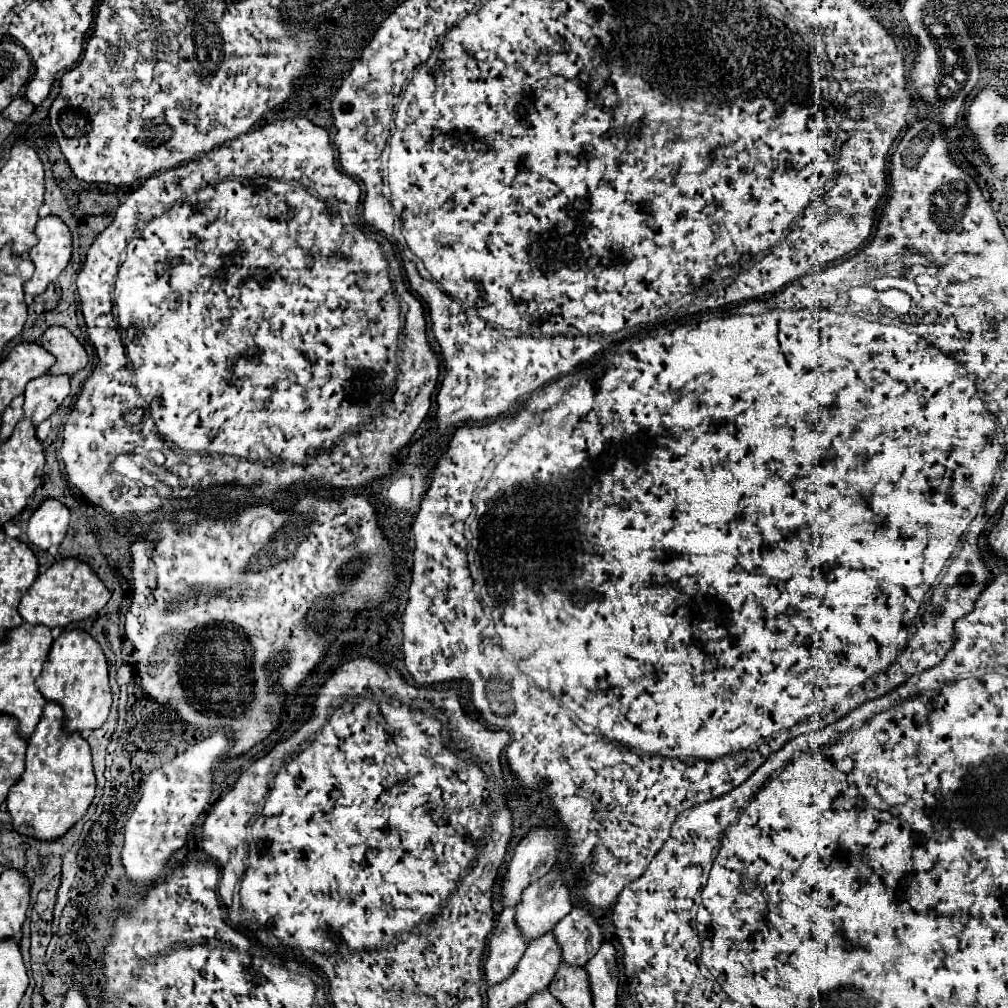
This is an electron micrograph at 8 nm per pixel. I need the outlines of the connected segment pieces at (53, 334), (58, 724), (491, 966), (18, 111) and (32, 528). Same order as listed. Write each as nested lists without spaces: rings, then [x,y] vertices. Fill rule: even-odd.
[[[49,327],[43,333],[39,345],[45,347],[49,353],[53,353],[57,359],[55,365],[49,369],[51,375],[69,375],[71,377],[87,365],[85,347],[65,327]]]
[[[45,705],[41,721],[27,743],[25,765],[23,779],[13,785],[7,797],[13,831],[27,837],[31,833],[39,841],[55,841],[85,815],[97,785],[89,743],[79,733],[63,731],[63,709],[59,705]]]
[[[503,909],[503,913],[497,919],[497,927],[489,939],[487,959],[483,963],[483,973],[489,987],[505,981],[515,971],[519,959],[527,949],[519,929],[515,927],[513,917],[513,909]]]
[[[15,97],[13,103],[3,111],[3,117],[11,119],[13,123],[21,123],[21,121],[25,121],[33,113],[33,109],[35,107],[31,105],[31,101],[27,101],[25,97]]]
[[[57,499],[43,501],[27,523],[29,541],[47,551],[53,545],[59,545],[67,533],[69,525],[69,509]]]

